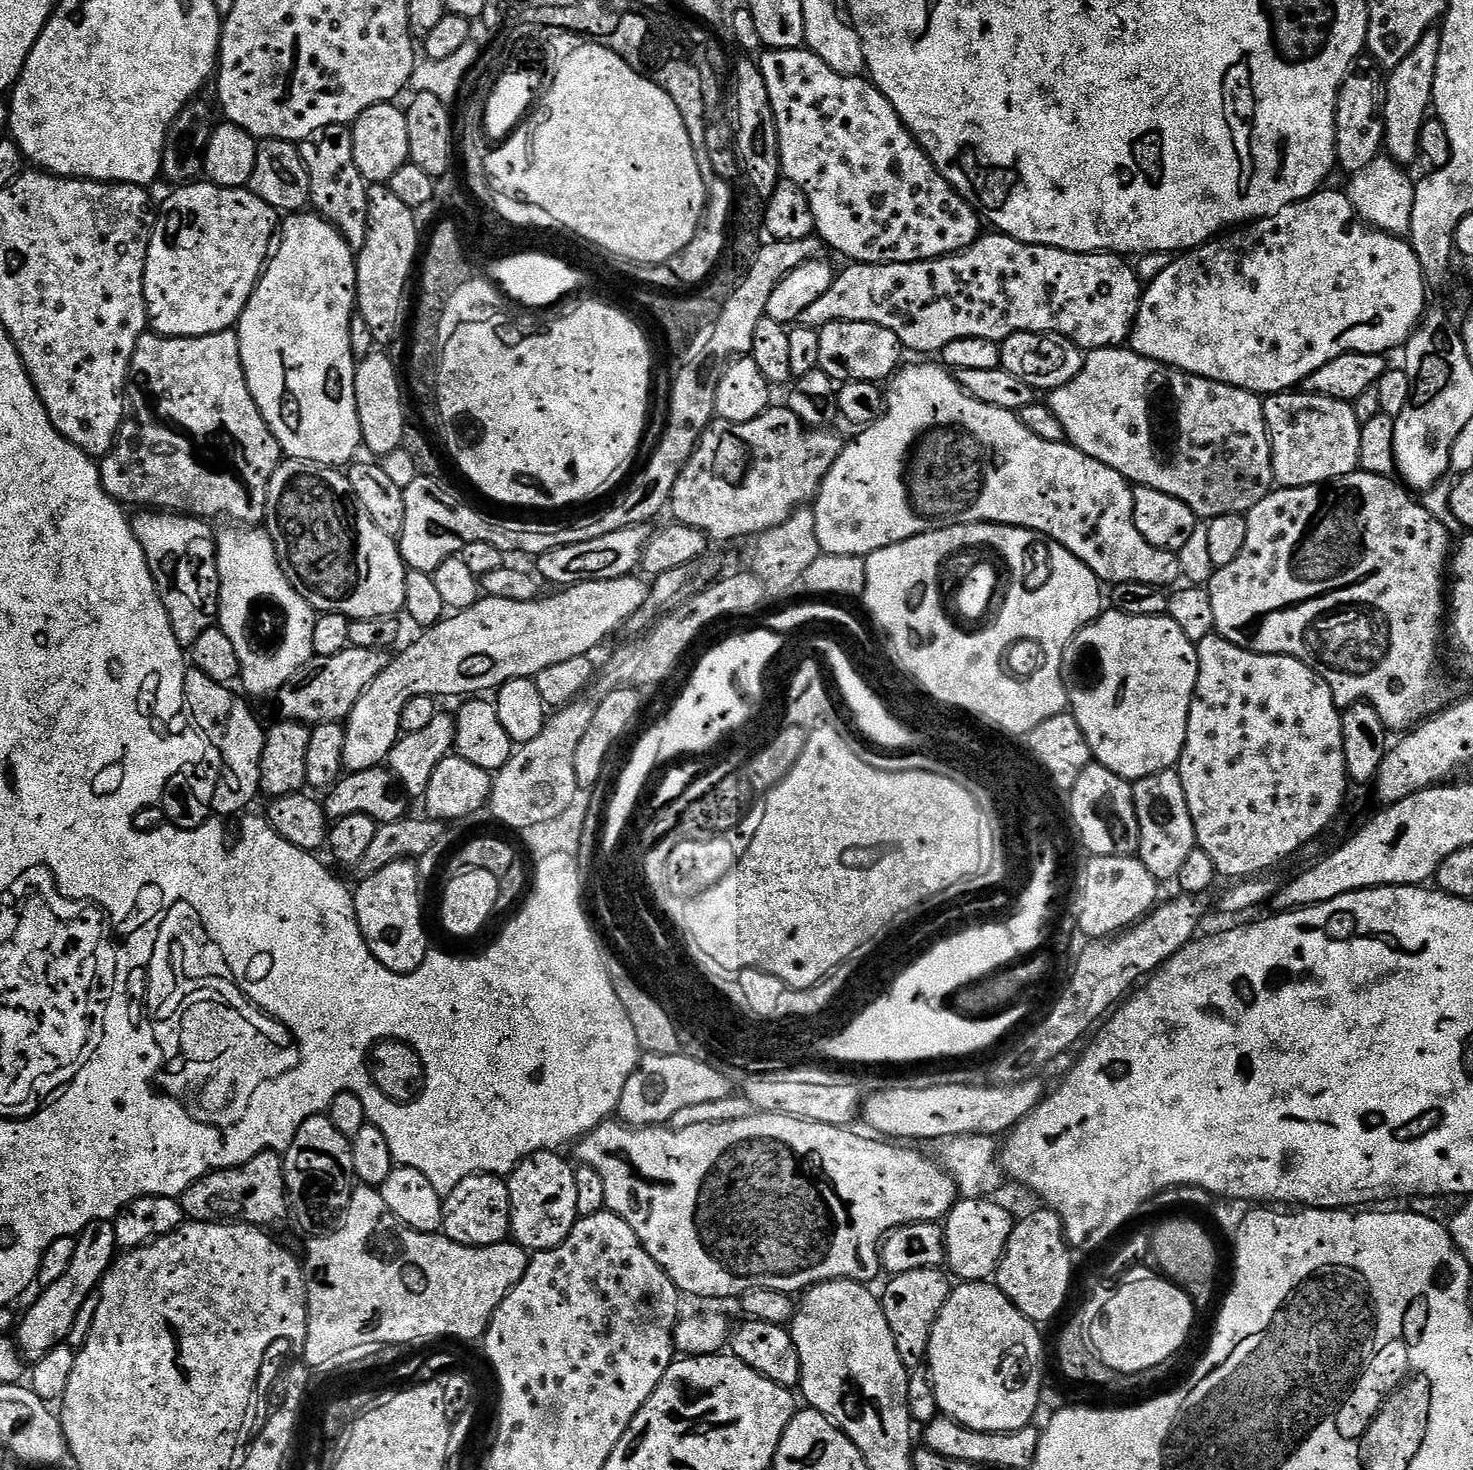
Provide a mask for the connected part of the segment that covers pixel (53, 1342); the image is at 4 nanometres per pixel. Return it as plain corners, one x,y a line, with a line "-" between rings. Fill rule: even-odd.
113,1221
90,1222
90,1226
82,1229
76,1237
74,1259
70,1261
66,1274
62,1274
62,1278
58,1278
58,1282
49,1288
43,1289
39,1293
41,1296
25,1310
24,1317
21,1320
19,1317
14,1339
25,1361
40,1360
50,1354
50,1350
67,1341
70,1329
74,1327
74,1318
78,1318
78,1310
82,1310
82,1302
86,1302
86,1298
99,1289
100,1281
117,1255
116,1225

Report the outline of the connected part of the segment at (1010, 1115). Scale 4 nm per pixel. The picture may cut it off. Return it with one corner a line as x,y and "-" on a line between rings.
1039,1079
1023,1080
1020,1084
993,1086
985,1084
932,1084
929,1088
884,1088
881,1092
872,1092
863,1097
862,1120
873,1128
877,1137
892,1142
916,1142
912,1140
947,1141
953,1136
991,1136
996,1132
1007,1133
1019,1120
1029,1116
1040,1105
1046,1095
1046,1088

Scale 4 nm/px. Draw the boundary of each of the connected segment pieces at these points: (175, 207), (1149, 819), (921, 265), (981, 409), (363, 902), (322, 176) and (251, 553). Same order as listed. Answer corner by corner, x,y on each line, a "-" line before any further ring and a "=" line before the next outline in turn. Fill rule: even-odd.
189,182
177,187
164,200
164,205
159,205
156,224
152,227
152,240
148,243
148,257
146,258
146,270
144,271
144,301
148,307
148,318
151,331
158,336
205,336
206,334
218,334
237,327
244,307
248,305
248,299
252,297
252,291
256,289
256,283
260,280
260,274
265,264
270,259
270,253
274,248
274,237
278,232
278,213
262,198
258,198
247,187
219,188
216,184
207,182
=
1179,771
1159,772
1147,776
1145,780
1135,781
1132,797
1140,827
1138,859
1158,882
1175,881
1178,870
1182,870
1188,855
1198,846
1194,822
1190,818
1190,810
1186,806
1186,798
1180,785
=
1003,234
981,235
969,248
963,248
961,252
955,252
952,256
939,256
936,260
919,260
909,264
858,264
855,262
847,265
844,273
837,275
832,281
830,290
822,294
822,298
816,299
806,310
802,310
799,323
805,328
817,330
834,322
870,322
882,326
886,330
894,330
898,334
901,345
912,352
932,352
938,354
950,342
958,338
986,338
997,342
1010,338
1010,334
1019,332
1053,332
1070,338
1082,350
1093,348
1110,348
1120,346
1132,335
1132,321
1136,318
1136,311
1140,305
1142,295
1142,282
1136,277
1135,267
1127,264
1125,257
1110,252
1067,252
1061,248
1051,248
1041,244
1023,244
1014,238
=
939,363
912,364
901,367
891,377
886,388
886,407
881,411
880,417
869,424
867,428
857,431
852,441
841,447
838,458
832,468
824,475
824,481
816,492
816,498
811,505
814,514
814,533
817,535
818,546
825,556
834,554
846,554
847,556
868,557
872,552
882,550
886,546
894,546
906,538
914,538
918,534
933,532
939,528
949,528
955,524
1006,524
1009,528
1029,528
1048,536
1054,542
1058,542
1074,558
1081,560
1097,578
1105,585
1111,586
1122,582
1146,582
1146,586
1158,586
1167,589
1168,584
1175,585
1181,579
1180,558
1177,553
1167,552
1161,548
1150,546
1142,534
1138,534
1138,526
1132,517
1134,506
1133,485
1118,470
1110,470
1102,462
1082,454
1082,450
1072,447
1065,442
1046,442
1046,438
1038,438
1022,426
1019,415
1010,410
1002,410
998,406
990,406
986,402
978,402
978,398
965,392
963,386
957,382
955,375
949,369
=
398,860
378,870
378,874
365,876
355,889
358,926
366,946
382,966
391,972
413,972
428,957
430,945
424,933
424,912
420,909
420,880
416,877
415,863
=
347,124
322,126
322,130
314,130
310,138
299,141
298,147
312,183
311,207
339,230
352,249
359,250
368,233
369,185
362,174
358,174
358,165
354,163
351,127
=
228,526
224,533
215,537
216,541
216,560
217,570
220,575
220,606
218,615
218,626
226,634
226,638
230,638
230,642
234,642
234,650
238,654
238,662
240,663
239,683
244,683
244,688
252,696
268,696
279,693
285,682
292,677
302,666
306,666
306,662
312,659
314,655
314,622
318,615
315,608
309,606
306,598
302,598
302,594
298,594
298,590
294,590
294,586
286,578
286,574
282,570
282,566
278,562
278,554
274,550
274,542
268,537
267,531
260,526
-
260,600
268,600
267,603
271,608
284,608
284,612
288,612
288,644
284,644
284,648
280,648
280,652
276,652
276,656
272,656
272,660
266,659
264,656
252,656
252,652
248,652
248,644
244,644
244,616
248,616
248,608
257,606

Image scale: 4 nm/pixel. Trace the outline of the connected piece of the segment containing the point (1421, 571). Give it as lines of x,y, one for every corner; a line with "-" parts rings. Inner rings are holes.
1363,470
1351,472
1337,480
1328,480
1324,484
1301,488
1277,487
1269,492
1262,502
1246,513
1246,543
1242,545
1238,558
1234,558
1230,566
1215,569
1206,585
1214,606
1215,635
1251,652
1298,658
1310,666
1310,670
1317,672
1326,686
1330,686
1337,708
1343,710
1361,702
1374,706
1389,733
1403,734
1415,728
1429,714
1441,711
1442,706
1449,703
1450,697
1447,696
1447,686
1436,681
1436,655
1440,652
1442,621
1446,616
1446,569
1450,564
1454,540
1448,537
1447,526
1438,517
1431,516
1422,505
1415,504
1411,495
1413,493
1403,483

